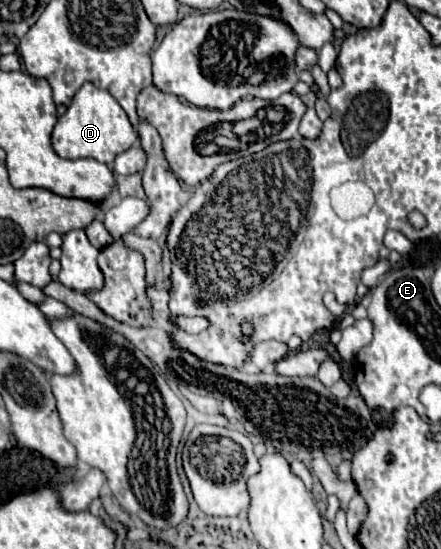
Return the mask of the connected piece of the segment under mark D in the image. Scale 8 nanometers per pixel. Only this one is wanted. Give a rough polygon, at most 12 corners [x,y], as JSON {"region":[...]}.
{"region":[[85,83],[53,129],[63,159],[111,165],[137,133],[107,91]]}

